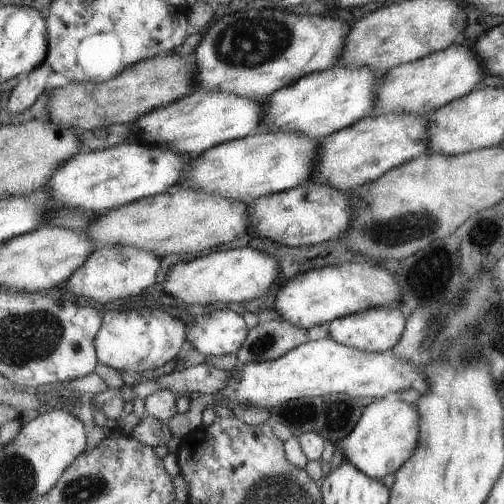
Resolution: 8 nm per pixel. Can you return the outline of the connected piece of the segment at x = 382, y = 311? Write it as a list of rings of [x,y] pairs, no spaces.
[[[396,306],[369,308],[331,320],[328,323],[327,337],[341,344],[364,352],[389,351],[401,338],[405,318],[399,314]]]

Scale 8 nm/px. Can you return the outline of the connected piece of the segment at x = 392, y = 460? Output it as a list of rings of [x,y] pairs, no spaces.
[[[397,397],[372,400],[353,430],[333,445],[337,445],[353,468],[360,469],[366,476],[381,479],[397,471],[416,450],[420,420],[420,410],[414,404],[402,402]]]

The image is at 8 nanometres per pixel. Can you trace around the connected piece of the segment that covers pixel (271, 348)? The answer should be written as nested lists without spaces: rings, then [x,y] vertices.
[[[287,320],[261,322],[248,331],[240,351],[236,353],[237,362],[255,364],[275,360],[307,341],[307,329],[289,324]]]

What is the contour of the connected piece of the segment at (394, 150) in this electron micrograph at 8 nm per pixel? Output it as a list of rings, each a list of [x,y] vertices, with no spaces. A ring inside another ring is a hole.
[[[387,112],[380,116],[365,117],[321,139],[321,158],[317,162],[317,172],[313,172],[311,179],[317,184],[329,184],[341,190],[373,182],[391,168],[425,154],[429,148],[429,135],[427,113]]]

